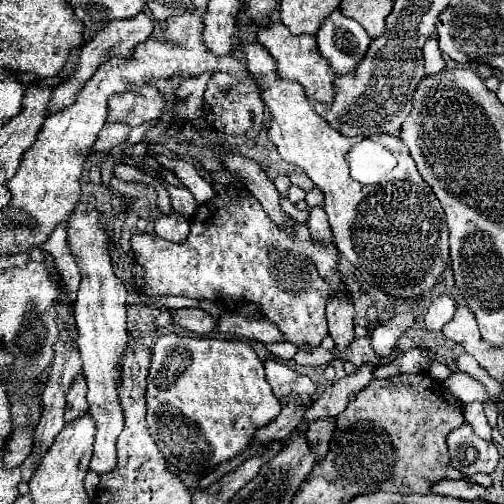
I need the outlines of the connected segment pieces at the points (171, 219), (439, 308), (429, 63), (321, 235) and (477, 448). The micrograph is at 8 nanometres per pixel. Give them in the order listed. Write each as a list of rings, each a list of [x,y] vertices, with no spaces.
[[[162,214],[156,222],[154,222],[154,232],[164,238],[164,240],[172,240],[172,242],[184,242],[188,232],[190,232],[190,222],[188,218],[184,218],[182,214]]]
[[[440,296],[440,298],[436,298],[436,300],[430,304],[430,308],[428,308],[426,316],[424,316],[424,326],[426,326],[426,330],[434,330],[434,332],[442,330],[442,326],[452,320],[454,310],[456,310],[456,302],[454,302],[450,296]]]
[[[432,36],[426,44],[424,44],[424,68],[426,74],[436,74],[438,70],[444,70],[446,62],[438,50],[438,40],[436,36]]]
[[[314,206],[314,208],[310,210],[308,226],[310,226],[310,234],[312,234],[314,240],[326,244],[326,242],[332,238],[332,230],[330,230],[330,224],[328,224],[328,218],[326,218],[324,208]]]
[[[470,424],[458,426],[448,434],[448,454],[452,466],[456,466],[462,474],[472,476],[478,472],[490,474],[496,470],[500,460],[498,448],[492,440],[482,440],[474,434]]]

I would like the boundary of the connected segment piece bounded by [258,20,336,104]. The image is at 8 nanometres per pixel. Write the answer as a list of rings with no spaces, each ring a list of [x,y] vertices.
[[[272,20],[272,24],[268,28],[262,28],[258,32],[258,40],[278,62],[278,74],[282,78],[300,82],[306,90],[308,100],[324,102],[324,104],[332,102],[332,98],[336,94],[336,88],[334,88],[336,72],[332,70],[332,66],[328,66],[328,62],[324,62],[324,58],[320,58],[316,36],[292,36],[290,30],[280,20]]]

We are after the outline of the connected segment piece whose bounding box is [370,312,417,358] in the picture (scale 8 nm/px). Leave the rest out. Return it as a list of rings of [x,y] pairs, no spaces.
[[[405,312],[394,316],[392,320],[380,324],[374,328],[374,332],[370,334],[372,340],[372,348],[380,354],[380,356],[388,356],[390,350],[394,348],[396,340],[415,323],[417,316],[413,312]]]

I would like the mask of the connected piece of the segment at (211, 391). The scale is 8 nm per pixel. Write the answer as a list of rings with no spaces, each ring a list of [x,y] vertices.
[[[178,334],[162,336],[154,344],[146,404],[146,422],[152,440],[164,454],[168,470],[184,476],[184,482],[186,478],[194,478],[194,474],[198,476],[204,470],[210,470],[212,466],[216,466],[216,462],[222,464],[244,452],[250,446],[254,432],[280,414],[280,402],[274,398],[274,392],[266,382],[264,366],[246,342],[188,338]]]

